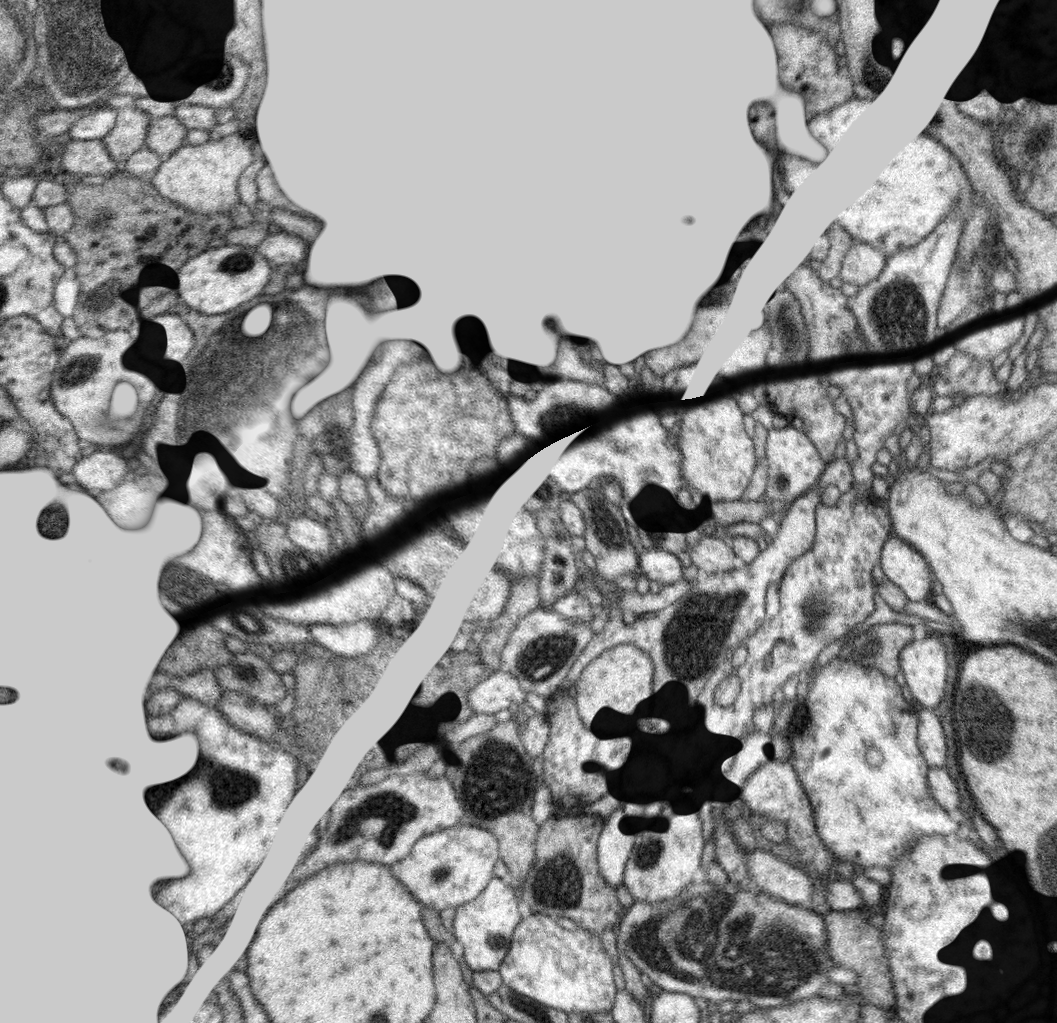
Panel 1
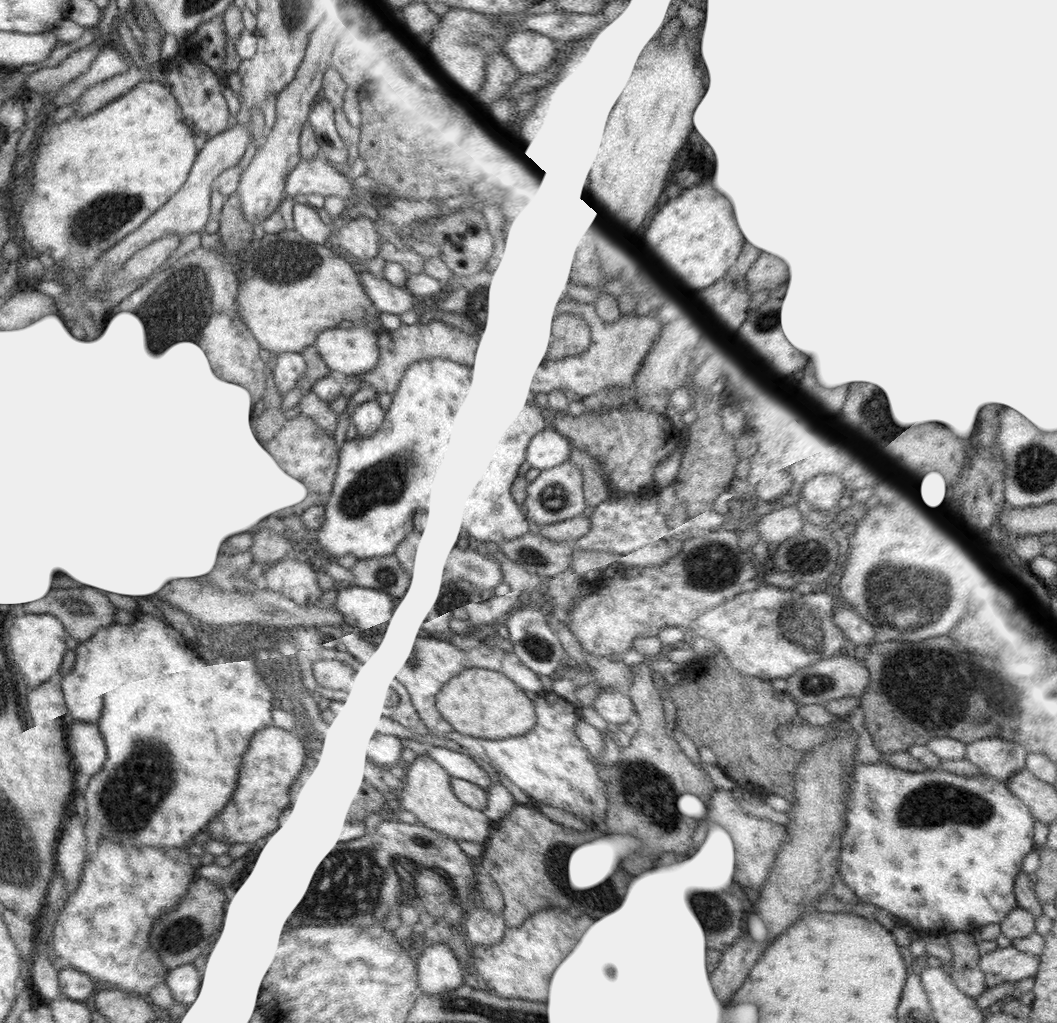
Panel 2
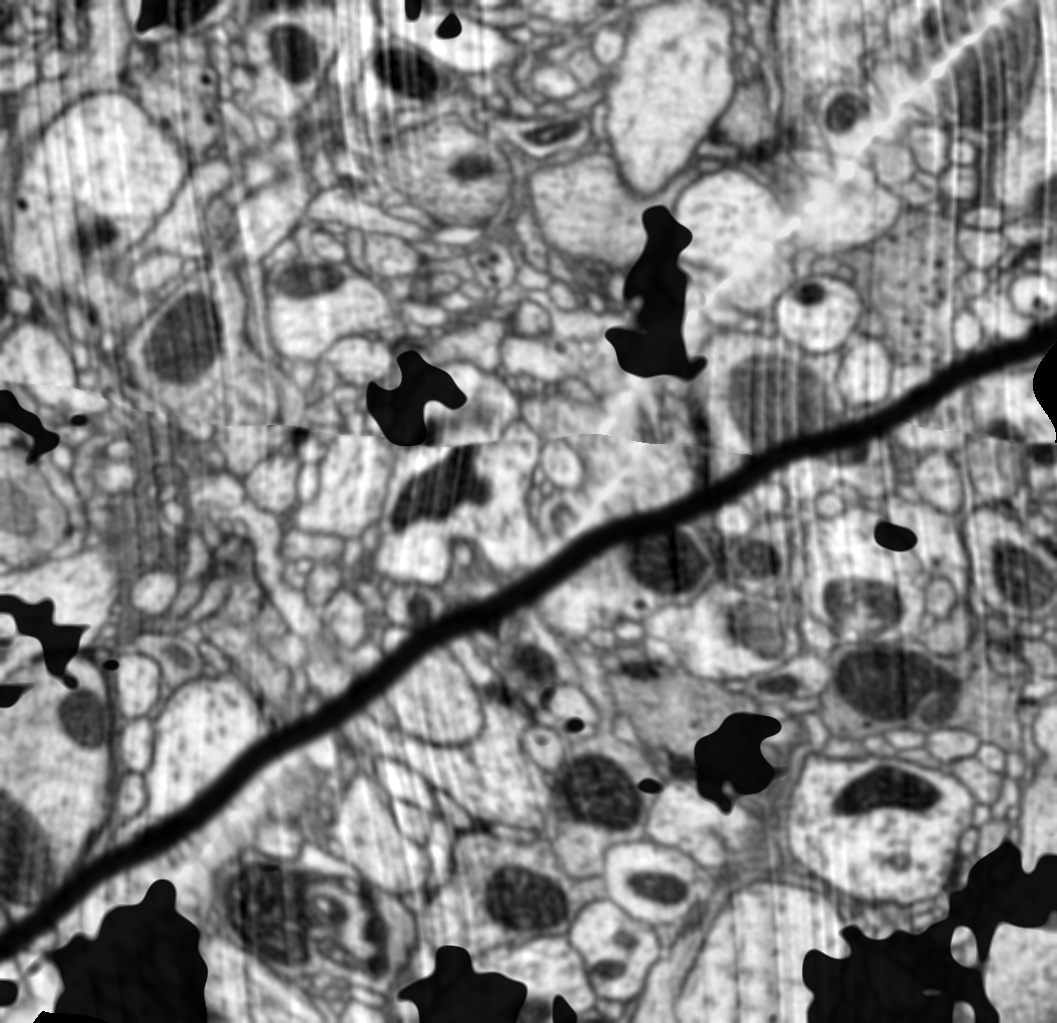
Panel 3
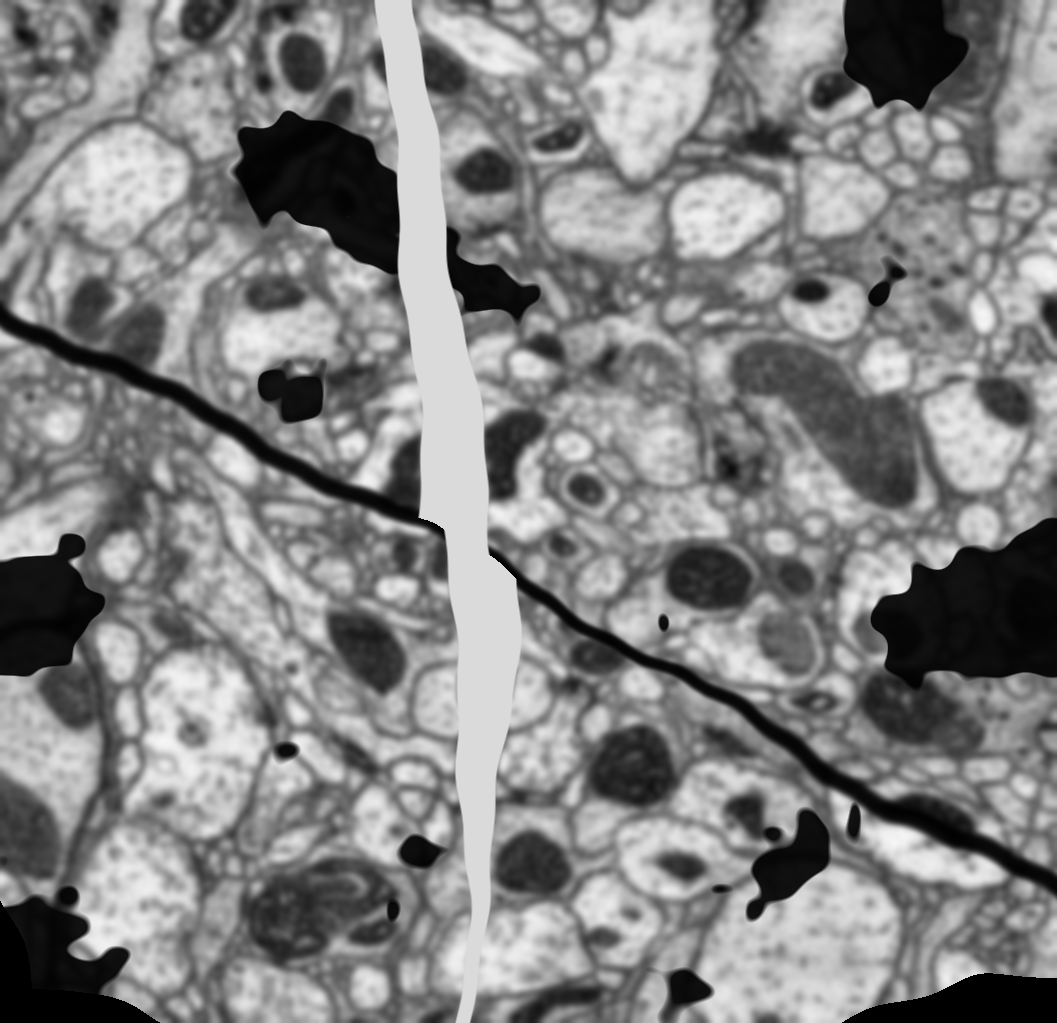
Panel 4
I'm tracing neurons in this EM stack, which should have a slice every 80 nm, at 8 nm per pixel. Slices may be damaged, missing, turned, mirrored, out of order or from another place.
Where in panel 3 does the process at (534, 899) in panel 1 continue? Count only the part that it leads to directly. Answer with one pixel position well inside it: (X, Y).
(502, 891)

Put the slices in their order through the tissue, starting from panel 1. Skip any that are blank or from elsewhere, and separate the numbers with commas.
1, 4, 3, 2

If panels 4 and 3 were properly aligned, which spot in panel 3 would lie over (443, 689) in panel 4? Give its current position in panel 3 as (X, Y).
(425, 669)

